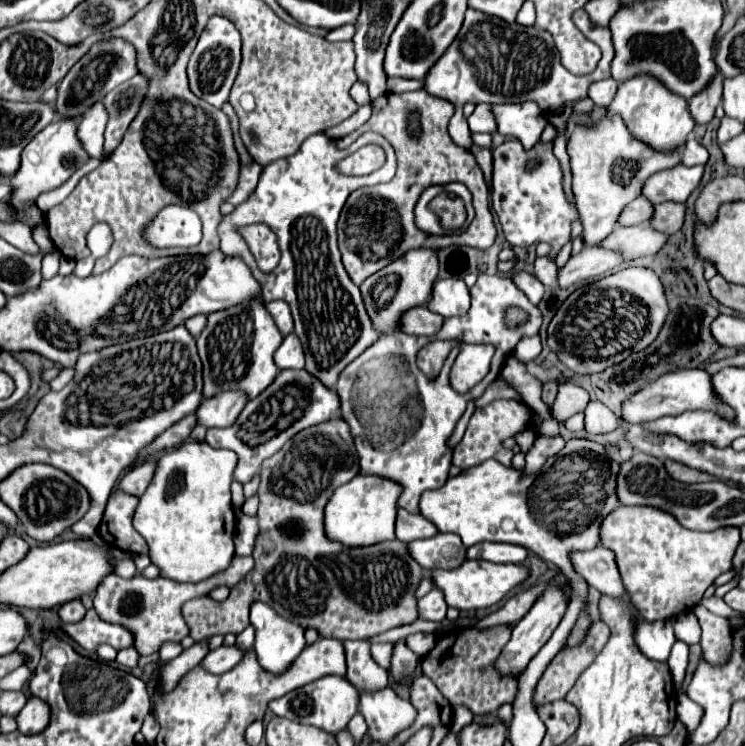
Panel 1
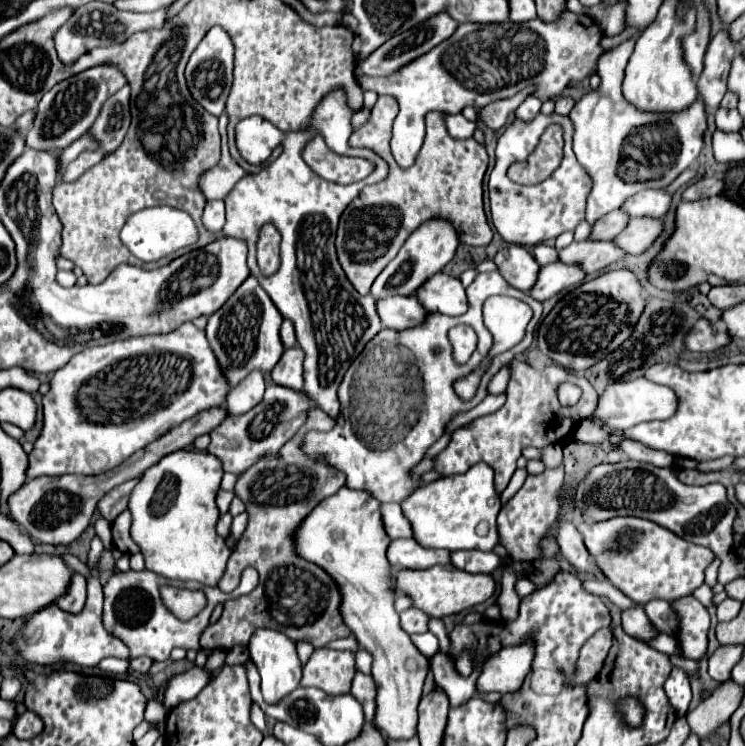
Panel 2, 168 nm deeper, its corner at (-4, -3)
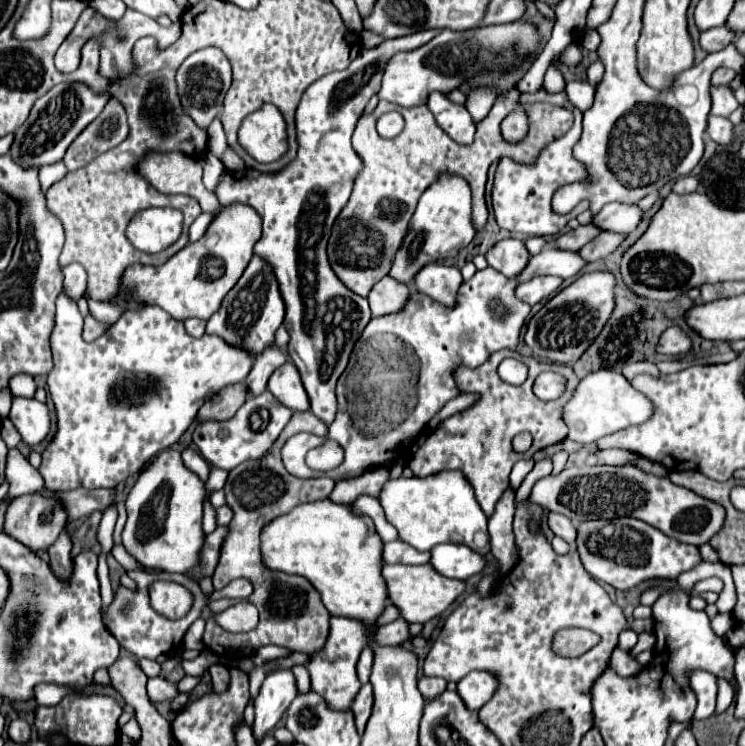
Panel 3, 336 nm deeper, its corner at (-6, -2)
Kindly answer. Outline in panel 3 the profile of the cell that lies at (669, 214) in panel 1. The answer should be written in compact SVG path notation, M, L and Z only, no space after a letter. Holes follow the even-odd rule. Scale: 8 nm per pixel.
M601 232L597 238L593 238L591 242L587 242L579 254L581 258L585 258L585 262L595 262L595 260L603 260L607 258L623 240L623 234L611 234L611 232Z

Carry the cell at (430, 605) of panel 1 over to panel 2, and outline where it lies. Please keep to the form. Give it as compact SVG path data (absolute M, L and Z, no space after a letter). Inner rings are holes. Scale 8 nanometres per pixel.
M411 607L411 609L401 613L401 625L409 635L427 633L429 631L429 621L431 621L431 617L425 611L419 611L417 607Z

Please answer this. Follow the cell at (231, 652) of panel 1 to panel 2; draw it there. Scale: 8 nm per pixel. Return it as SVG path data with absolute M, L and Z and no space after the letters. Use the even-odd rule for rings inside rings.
M193 665L189 671L175 675L165 691L165 709L173 709L179 701L189 701L193 699L211 679L211 671L207 667L197 667Z

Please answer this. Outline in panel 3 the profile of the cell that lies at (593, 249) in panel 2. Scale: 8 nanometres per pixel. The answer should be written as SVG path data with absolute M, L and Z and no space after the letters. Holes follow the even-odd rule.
M549 240L545 244L545 250L541 250L541 254L535 254L529 258L529 266L525 266L525 272L521 272L521 278L515 278L515 282L521 284L533 276L571 278L571 276L577 276L577 272L583 266L585 266L585 260L577 252L559 250Z

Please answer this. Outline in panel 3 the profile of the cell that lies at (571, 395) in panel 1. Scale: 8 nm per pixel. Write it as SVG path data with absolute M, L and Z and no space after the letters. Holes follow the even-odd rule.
M555 372L539 374L535 384L533 384L533 392L541 400L555 400L563 394L563 390L565 390L565 378L555 374Z

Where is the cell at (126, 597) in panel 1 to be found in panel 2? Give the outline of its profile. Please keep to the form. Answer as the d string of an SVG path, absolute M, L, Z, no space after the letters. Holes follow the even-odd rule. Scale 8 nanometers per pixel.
M249 567L249 569L243 571L243 577L241 577L239 587L237 587L233 593L223 593L219 587L201 587L199 583L189 583L189 581L177 585L177 583L173 583L173 581L169 581L169 579L163 579L163 577L159 577L159 575L155 575L153 571L147 571L147 569L145 569L145 571L139 571L139 573L137 573L137 571L115 573L115 575L107 581L107 585L103 587L103 593L105 593L103 625L105 625L105 629L107 629L109 633L113 633L115 637L119 637L119 639L129 647L131 657L143 657L143 655L145 655L145 657L149 657L149 659L153 659L153 661L167 661L171 649L175 649L175 647L199 649L199 635L201 635L201 631L207 627L209 617L211 617L215 605L217 605L217 603L223 603L223 601L229 601L229 599L235 599L235 597L245 595L245 593L251 593L251 591L257 587L257 579L259 579L257 571L255 571L253 567ZM161 585L177 585L177 587L185 587L185 589L191 589L191 591L203 589L205 595L207 595L207 605L205 605L205 609L203 609L197 617L193 617L193 619L189 619L189 621L181 621L181 619L177 619L177 617L163 605L163 599L161 599L161 593L159 593Z

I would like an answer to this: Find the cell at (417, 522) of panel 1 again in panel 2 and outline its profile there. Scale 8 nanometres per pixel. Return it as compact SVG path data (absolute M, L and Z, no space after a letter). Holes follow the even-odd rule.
M383 503L381 505L381 515L383 515L383 523L385 523L385 531L391 539L399 539L399 537L413 537L411 531L411 523L407 521L407 517L401 511L401 505L397 503Z

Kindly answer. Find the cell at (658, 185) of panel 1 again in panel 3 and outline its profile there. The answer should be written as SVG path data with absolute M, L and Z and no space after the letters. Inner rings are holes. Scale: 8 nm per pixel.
M607 204L603 206L591 220L591 224L595 224L599 230L603 232L631 232L639 220L641 220L641 208L635 204Z

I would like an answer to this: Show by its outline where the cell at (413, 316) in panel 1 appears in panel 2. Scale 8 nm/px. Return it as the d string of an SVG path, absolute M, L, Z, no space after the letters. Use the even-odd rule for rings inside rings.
M401 295L385 297L377 301L377 313L381 317L383 327L393 331L405 331L405 329L417 327L429 315L415 295L413 297L401 297Z

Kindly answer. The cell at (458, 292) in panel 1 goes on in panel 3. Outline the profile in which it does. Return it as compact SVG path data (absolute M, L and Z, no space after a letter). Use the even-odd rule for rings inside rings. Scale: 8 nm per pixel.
M435 262L435 264L423 266L423 270L419 270L419 274L415 278L415 288L417 288L417 292L421 292L445 306L453 306L455 294L457 294L457 288L461 282L463 282L461 272L455 266Z

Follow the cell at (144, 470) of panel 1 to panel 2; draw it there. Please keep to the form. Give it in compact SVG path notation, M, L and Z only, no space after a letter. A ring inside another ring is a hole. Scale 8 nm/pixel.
M131 479L119 487L115 487L111 493L107 493L101 501L99 501L99 511L105 519L113 521L121 511L127 509L127 503L129 503L129 495L135 487L135 483L139 483L139 479Z

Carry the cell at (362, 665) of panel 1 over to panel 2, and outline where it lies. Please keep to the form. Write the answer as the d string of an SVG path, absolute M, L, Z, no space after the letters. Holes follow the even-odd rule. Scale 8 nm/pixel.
M357 671L355 679L353 679L353 685L351 685L351 695L363 705L365 721L373 721L375 719L377 687L375 687L375 681L371 679L371 675L365 675L365 673Z

